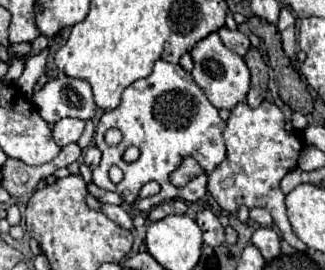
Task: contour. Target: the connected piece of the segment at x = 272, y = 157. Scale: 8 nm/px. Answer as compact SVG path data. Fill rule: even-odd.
M263 100L257 108L249 108L247 102L239 102L231 110L223 136L227 144L227 156L225 162L221 162L209 174L209 194L223 210L231 214L237 212L237 208L243 204L247 208L267 208L275 224L279 226L283 240L299 252L309 252L309 248L291 230L285 214L285 194L279 188L281 178L297 168L299 152L305 148L305 140L301 138L301 134L295 130L287 132L283 112L275 104Z

